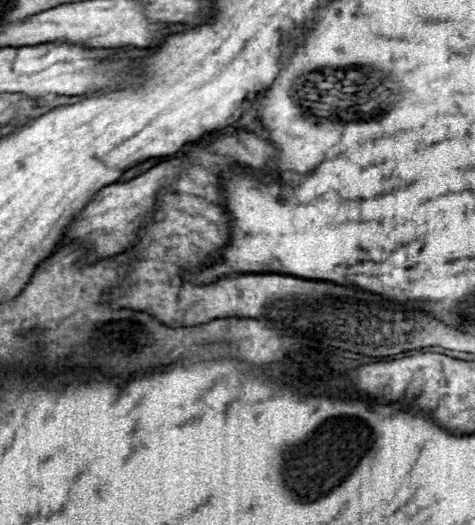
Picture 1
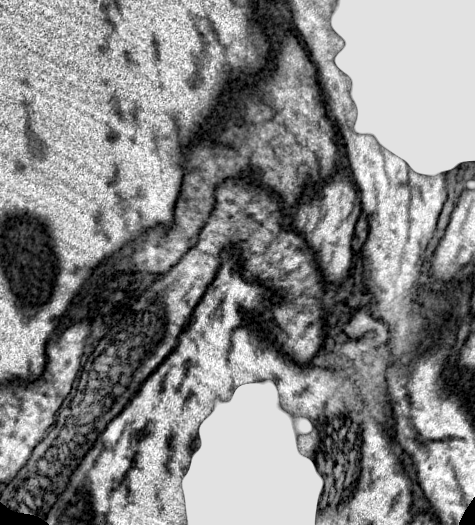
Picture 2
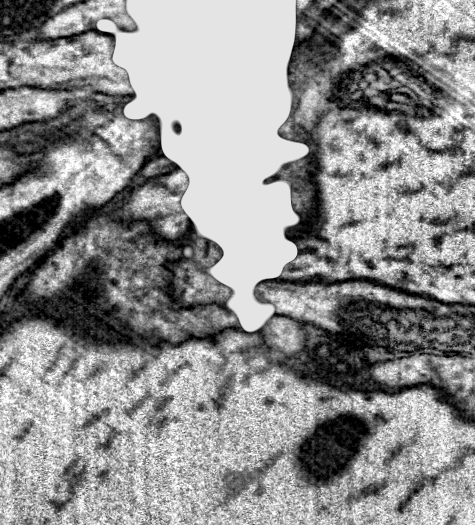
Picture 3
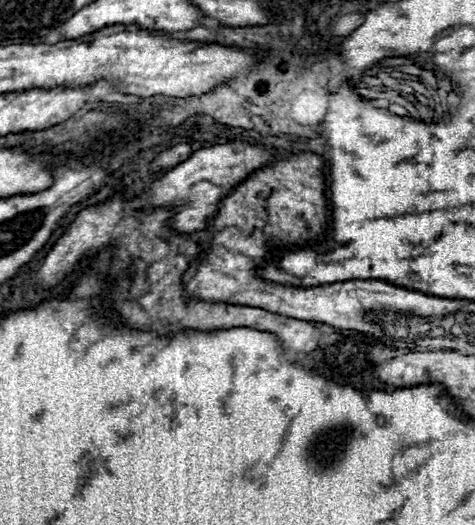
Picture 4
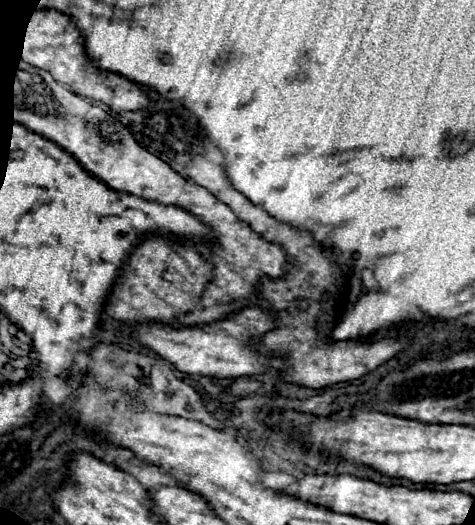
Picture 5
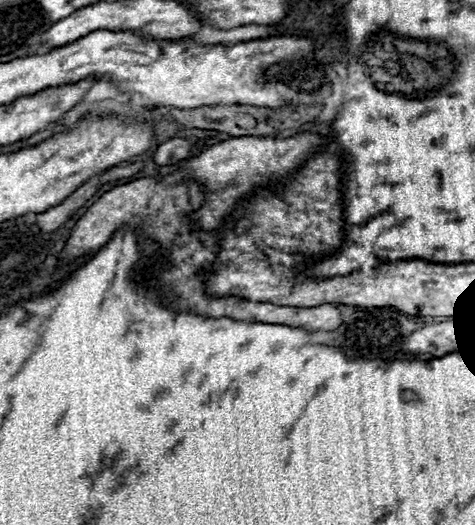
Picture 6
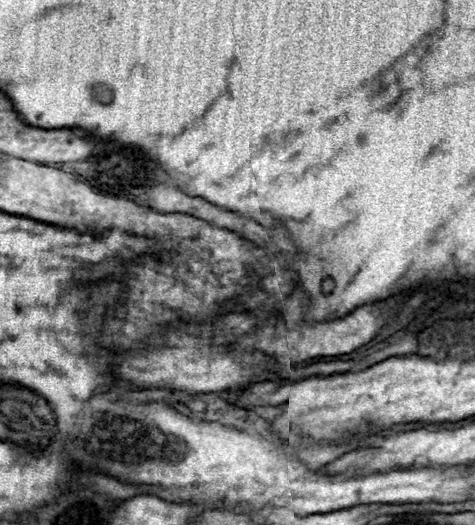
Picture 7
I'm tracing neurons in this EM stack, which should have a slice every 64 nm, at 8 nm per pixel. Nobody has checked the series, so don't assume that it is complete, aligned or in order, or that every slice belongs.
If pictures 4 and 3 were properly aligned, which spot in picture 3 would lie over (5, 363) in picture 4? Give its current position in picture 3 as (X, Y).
(0, 366)

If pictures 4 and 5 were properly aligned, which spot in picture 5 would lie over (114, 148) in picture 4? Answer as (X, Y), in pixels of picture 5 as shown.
(302, 420)

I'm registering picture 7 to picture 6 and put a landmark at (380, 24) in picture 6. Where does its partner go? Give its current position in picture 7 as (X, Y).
(35, 465)

